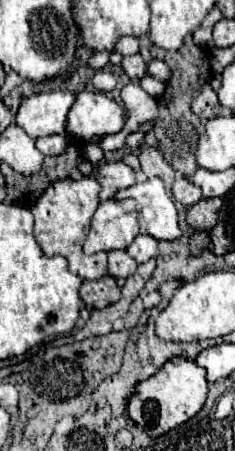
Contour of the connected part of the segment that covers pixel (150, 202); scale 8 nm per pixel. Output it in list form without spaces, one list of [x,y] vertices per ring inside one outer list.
[[[159,177],[145,179],[123,191],[117,191],[113,199],[135,199],[143,235],[151,235],[157,241],[181,237],[175,203],[167,195]]]

